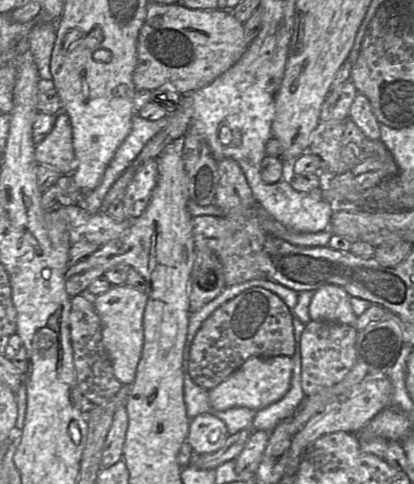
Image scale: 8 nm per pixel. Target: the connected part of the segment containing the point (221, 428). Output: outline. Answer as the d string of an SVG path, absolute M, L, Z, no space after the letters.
M211 413L200 414L189 422L187 442L194 454L209 454L222 448L229 434L224 422Z

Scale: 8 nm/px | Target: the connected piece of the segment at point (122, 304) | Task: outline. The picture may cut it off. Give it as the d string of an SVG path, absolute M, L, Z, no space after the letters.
M127 284L112 286L108 291L96 296L93 302L102 324L102 342L112 364L113 373L124 386L131 386L135 380L143 344L143 317L148 294Z

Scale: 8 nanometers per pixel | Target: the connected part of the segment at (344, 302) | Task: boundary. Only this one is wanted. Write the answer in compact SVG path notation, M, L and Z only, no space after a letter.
M327 284L318 288L309 305L312 321L322 321L352 326L357 316L354 314L350 296L340 286Z

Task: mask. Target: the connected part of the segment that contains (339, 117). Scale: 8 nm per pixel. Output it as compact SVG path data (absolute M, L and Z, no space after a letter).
M352 80L331 90L322 105L320 121L346 121L350 118L350 108L357 94L358 90Z

